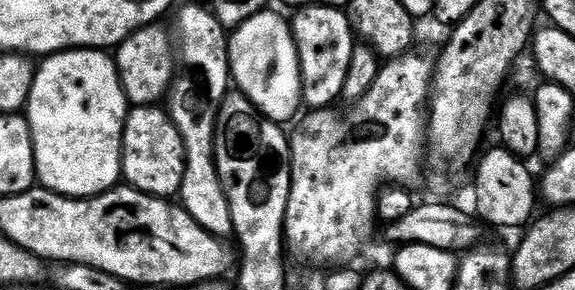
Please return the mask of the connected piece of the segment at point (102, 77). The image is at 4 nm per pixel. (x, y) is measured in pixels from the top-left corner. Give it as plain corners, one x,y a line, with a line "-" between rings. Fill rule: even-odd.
73,49
47,56
36,67
26,118
36,150
36,178
49,191
73,197
91,197
111,191
122,179
124,122
130,104
116,72
116,60
100,49

